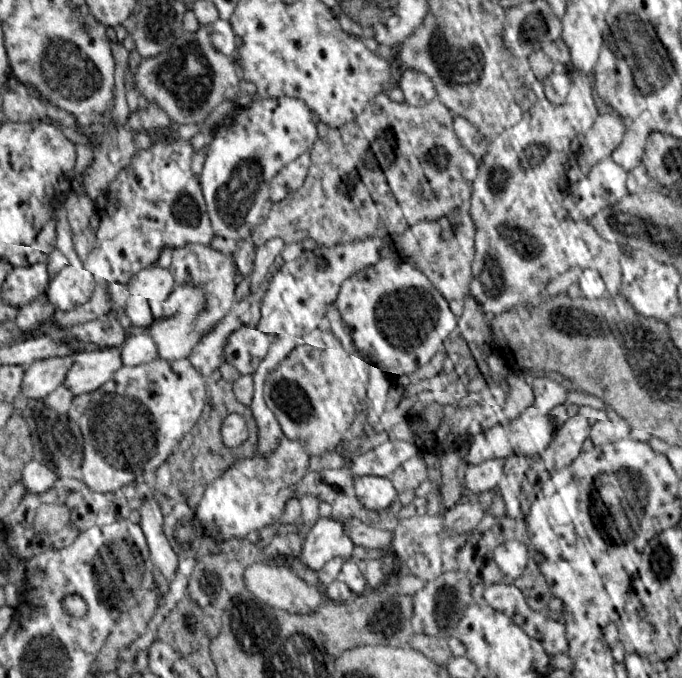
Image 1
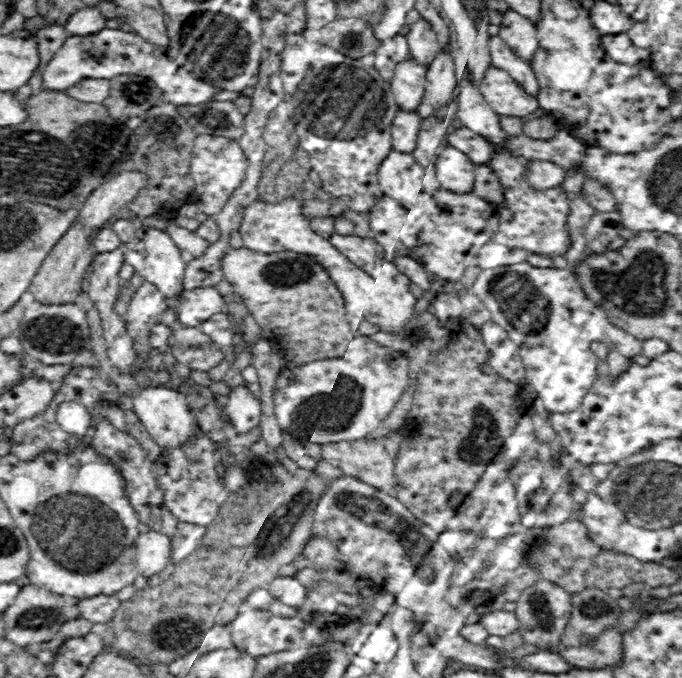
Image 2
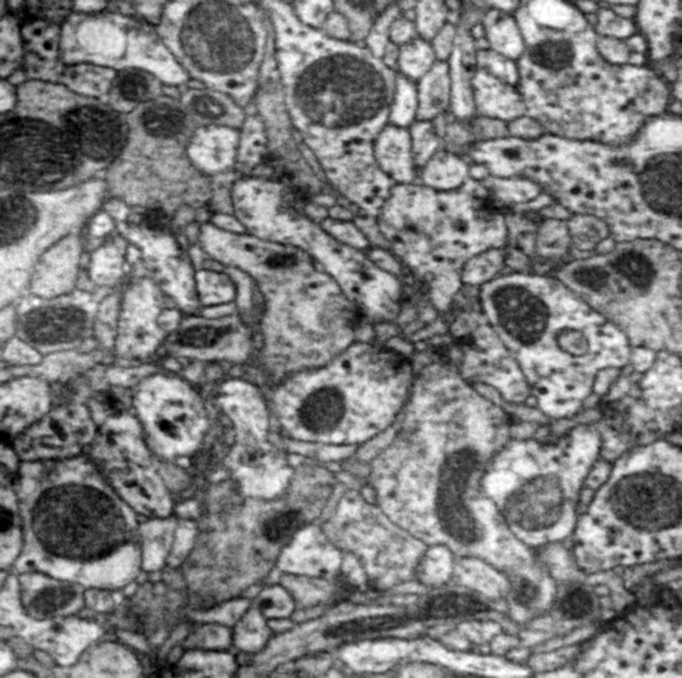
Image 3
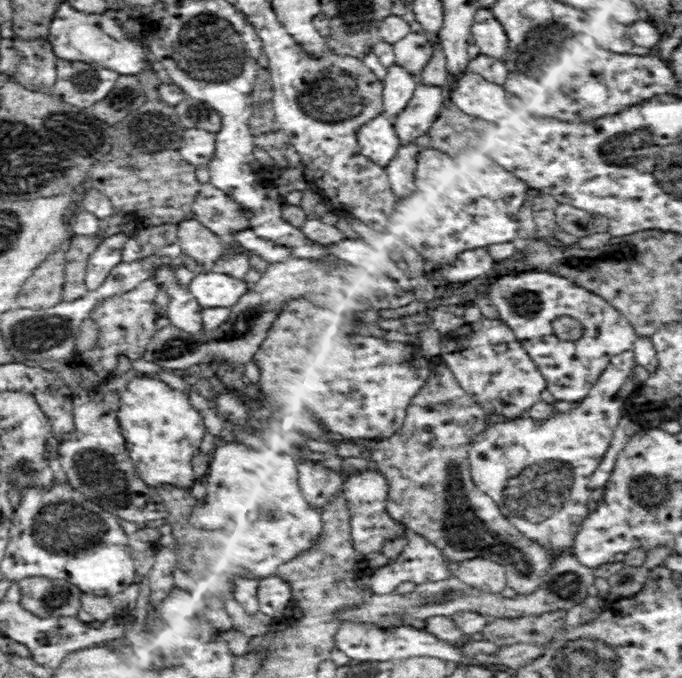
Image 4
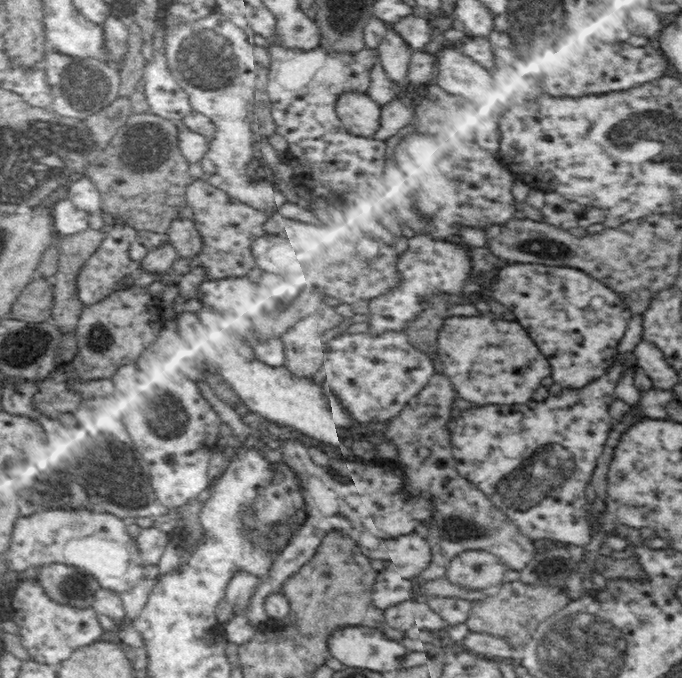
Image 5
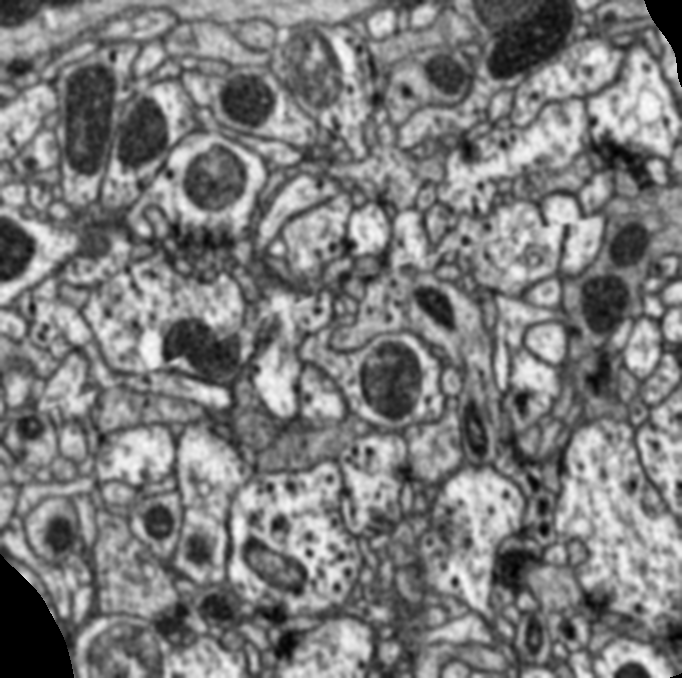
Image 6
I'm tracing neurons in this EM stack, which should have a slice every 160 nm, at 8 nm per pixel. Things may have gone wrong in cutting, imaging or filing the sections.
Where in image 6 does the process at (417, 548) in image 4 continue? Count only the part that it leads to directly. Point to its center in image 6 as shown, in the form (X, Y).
(139, 456)

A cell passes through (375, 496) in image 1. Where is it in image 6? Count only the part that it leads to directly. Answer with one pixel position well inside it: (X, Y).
(369, 231)

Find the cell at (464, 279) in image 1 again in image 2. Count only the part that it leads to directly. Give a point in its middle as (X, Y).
(374, 462)

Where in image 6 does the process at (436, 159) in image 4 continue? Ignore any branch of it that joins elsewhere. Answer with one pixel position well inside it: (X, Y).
(546, 340)

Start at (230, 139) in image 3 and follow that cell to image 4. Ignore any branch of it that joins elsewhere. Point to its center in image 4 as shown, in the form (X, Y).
(198, 147)

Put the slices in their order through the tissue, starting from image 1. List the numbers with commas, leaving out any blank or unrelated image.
1, 2, 3, 4, 5, 6

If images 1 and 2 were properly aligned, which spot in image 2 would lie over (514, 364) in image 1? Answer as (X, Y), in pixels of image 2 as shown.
(239, 507)

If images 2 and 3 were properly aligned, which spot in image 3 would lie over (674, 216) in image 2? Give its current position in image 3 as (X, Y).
(669, 226)

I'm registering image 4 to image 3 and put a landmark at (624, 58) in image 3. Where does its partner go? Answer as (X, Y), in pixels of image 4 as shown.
(629, 51)

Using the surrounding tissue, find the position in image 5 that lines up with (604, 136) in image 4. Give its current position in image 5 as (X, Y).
(602, 127)

